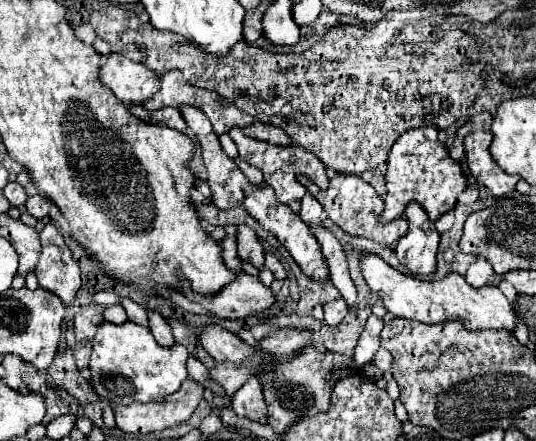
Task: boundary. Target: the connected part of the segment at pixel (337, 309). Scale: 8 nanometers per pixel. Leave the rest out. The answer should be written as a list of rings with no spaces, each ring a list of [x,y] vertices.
[[[344,299],[330,301],[330,303],[324,305],[324,321],[328,325],[338,325],[346,317],[346,311],[348,311],[348,307],[346,307]]]

